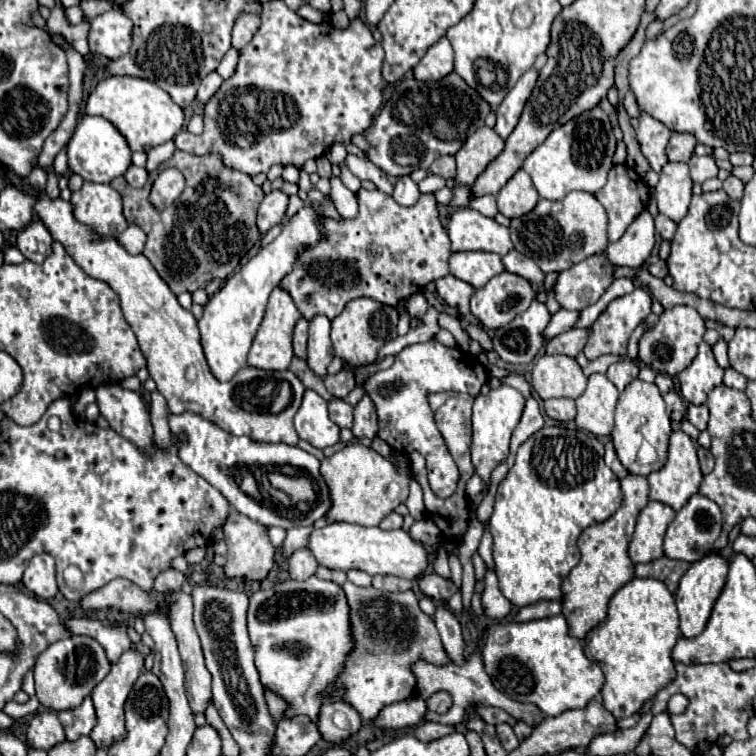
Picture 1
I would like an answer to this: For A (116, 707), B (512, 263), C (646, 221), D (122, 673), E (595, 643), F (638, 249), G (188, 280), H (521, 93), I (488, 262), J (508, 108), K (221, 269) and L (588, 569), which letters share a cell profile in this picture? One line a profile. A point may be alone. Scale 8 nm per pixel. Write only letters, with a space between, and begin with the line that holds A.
A D
B
C F
E
G K
H J
I
L

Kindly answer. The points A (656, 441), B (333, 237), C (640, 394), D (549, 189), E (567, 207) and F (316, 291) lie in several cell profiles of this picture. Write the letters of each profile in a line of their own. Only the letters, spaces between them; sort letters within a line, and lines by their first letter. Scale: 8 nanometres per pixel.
A C
B F
D
E

